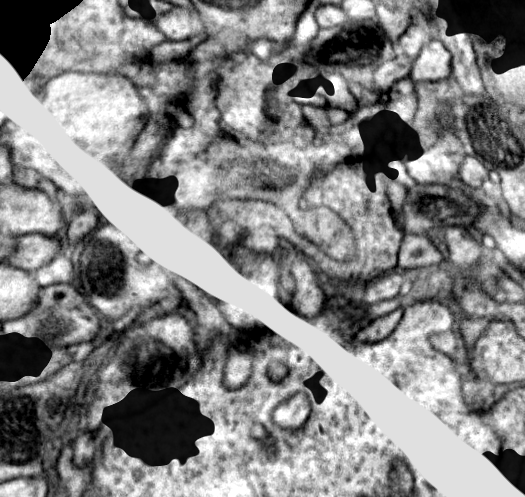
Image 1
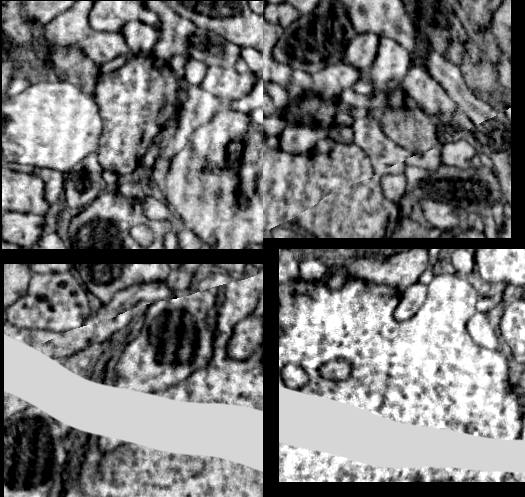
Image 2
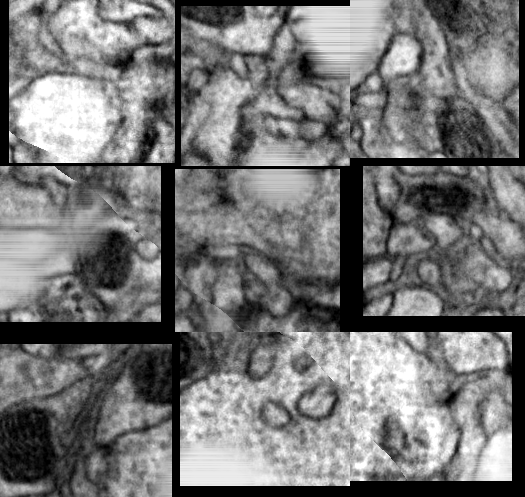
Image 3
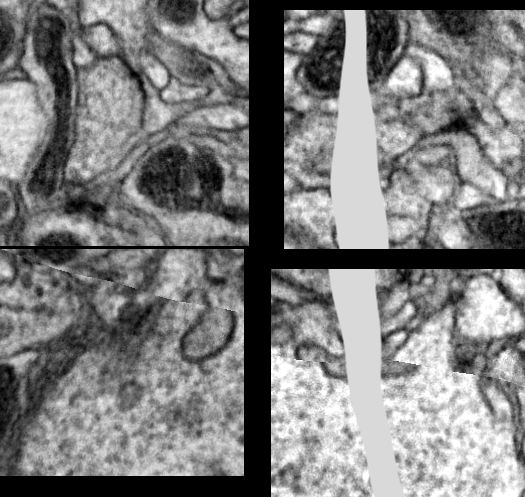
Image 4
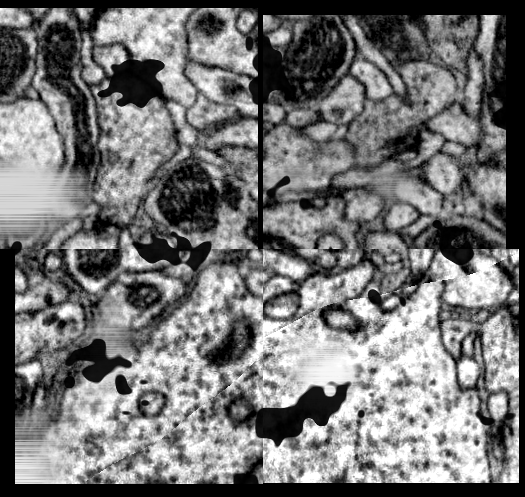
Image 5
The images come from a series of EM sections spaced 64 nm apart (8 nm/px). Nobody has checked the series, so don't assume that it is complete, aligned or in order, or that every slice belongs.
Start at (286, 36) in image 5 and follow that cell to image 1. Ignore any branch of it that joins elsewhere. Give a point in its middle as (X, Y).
(357, 7)

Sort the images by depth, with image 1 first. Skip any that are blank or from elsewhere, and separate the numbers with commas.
1, 3, 2, 4, 5

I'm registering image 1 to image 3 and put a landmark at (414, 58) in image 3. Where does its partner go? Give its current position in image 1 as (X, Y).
(442, 66)

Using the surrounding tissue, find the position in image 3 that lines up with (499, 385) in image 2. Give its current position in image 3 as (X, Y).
(438, 394)

